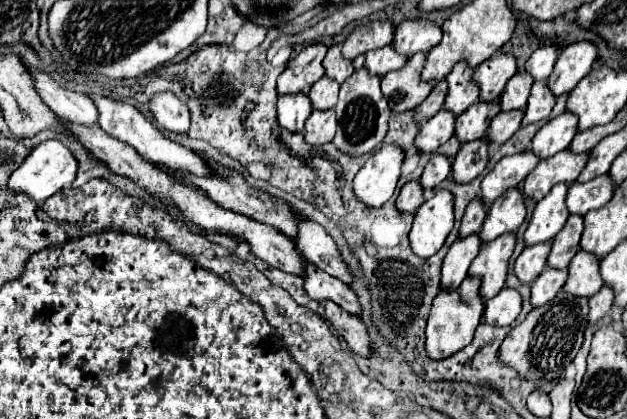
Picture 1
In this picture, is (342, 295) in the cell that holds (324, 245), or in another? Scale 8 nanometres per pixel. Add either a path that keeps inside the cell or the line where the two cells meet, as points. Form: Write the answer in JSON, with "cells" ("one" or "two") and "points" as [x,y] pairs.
{"cells":"two","points":[[306,262],[318,266],[320,270],[334,278],[338,278],[345,285],[349,285]]}

